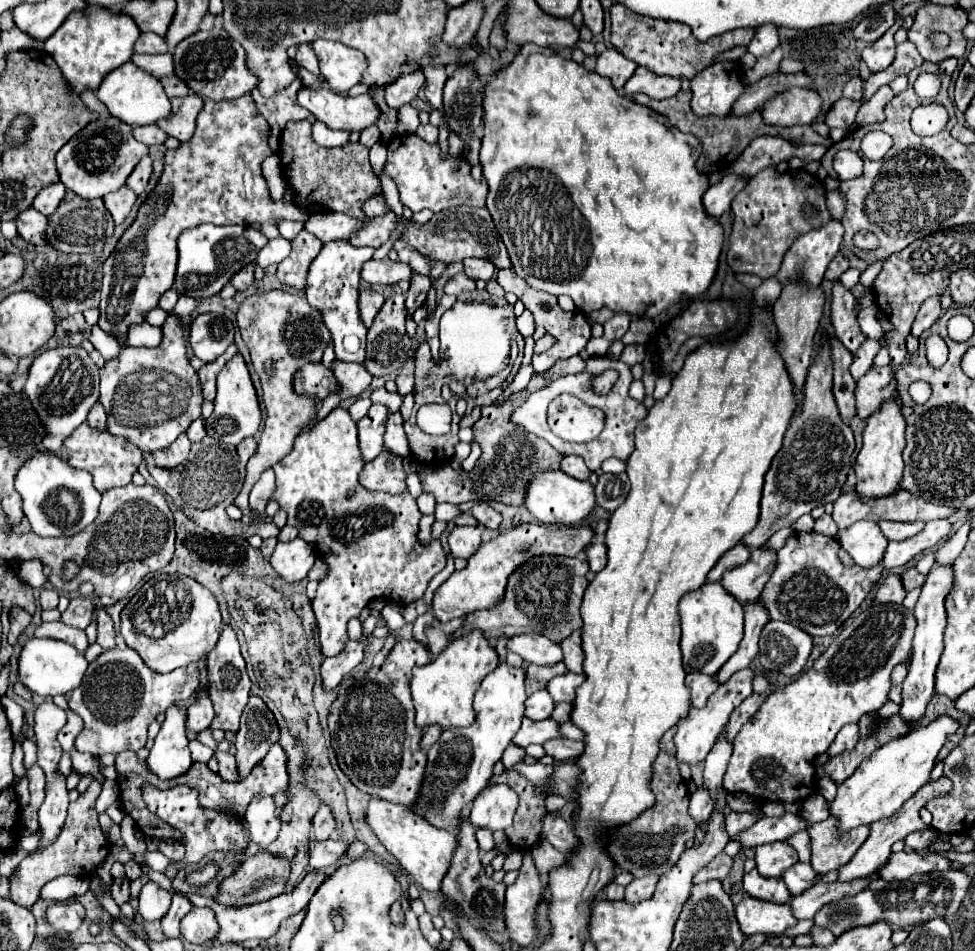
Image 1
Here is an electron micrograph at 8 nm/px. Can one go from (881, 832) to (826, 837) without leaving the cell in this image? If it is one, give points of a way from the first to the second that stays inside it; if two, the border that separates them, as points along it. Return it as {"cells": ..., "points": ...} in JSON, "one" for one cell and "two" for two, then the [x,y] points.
{"cells":"two","points":[[839,870],[841,866],[846,865],[852,859],[853,854],[856,854],[856,851],[864,844],[870,832],[870,826]]}

